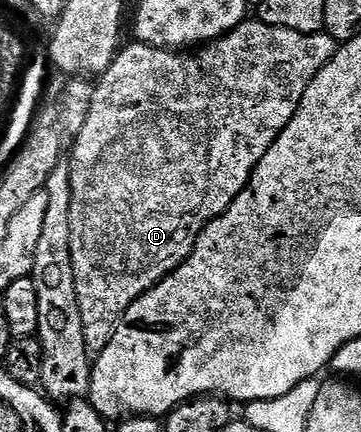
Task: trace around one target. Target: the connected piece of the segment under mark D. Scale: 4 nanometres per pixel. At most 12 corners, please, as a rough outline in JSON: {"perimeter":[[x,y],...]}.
{"perimeter":[[126,43],[72,141],[90,353],[248,186],[339,47]]}

